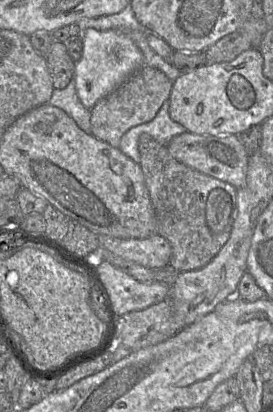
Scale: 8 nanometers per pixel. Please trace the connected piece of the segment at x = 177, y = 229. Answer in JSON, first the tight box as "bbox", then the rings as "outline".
{"bbox":[139,134,237,273],"outline":[[[149,134],[139,137],[140,168],[157,220],[157,234],[171,246],[168,267],[176,273],[198,270],[207,265],[230,237],[237,214],[237,189],[185,166],[173,158],[167,146]]]}

